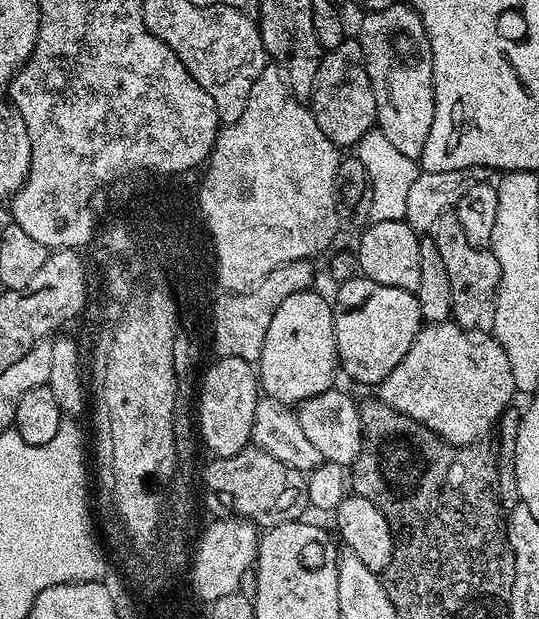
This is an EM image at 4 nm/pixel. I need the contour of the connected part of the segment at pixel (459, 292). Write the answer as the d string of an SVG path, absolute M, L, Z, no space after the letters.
M454 210L444 212L444 216L438 217L436 224L432 224L428 236L432 240L432 244L436 244L440 257L448 267L448 281L452 287L450 318L461 330L467 332L493 331L496 320L498 285L502 279L500 260L496 260L493 249L473 246L468 241L468 235L465 234Z

